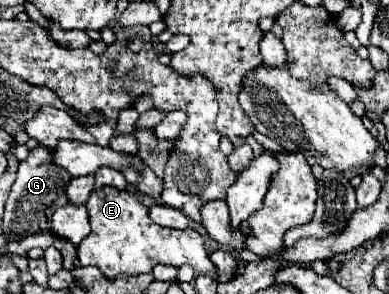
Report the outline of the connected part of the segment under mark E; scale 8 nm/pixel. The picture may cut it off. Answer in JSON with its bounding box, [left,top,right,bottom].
[76,186,216,278]

